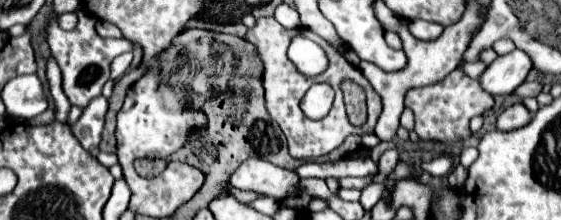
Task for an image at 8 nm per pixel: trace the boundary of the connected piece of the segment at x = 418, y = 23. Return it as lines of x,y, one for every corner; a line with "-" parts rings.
409,20
409,32
419,40
435,40
441,36
443,26
427,20

